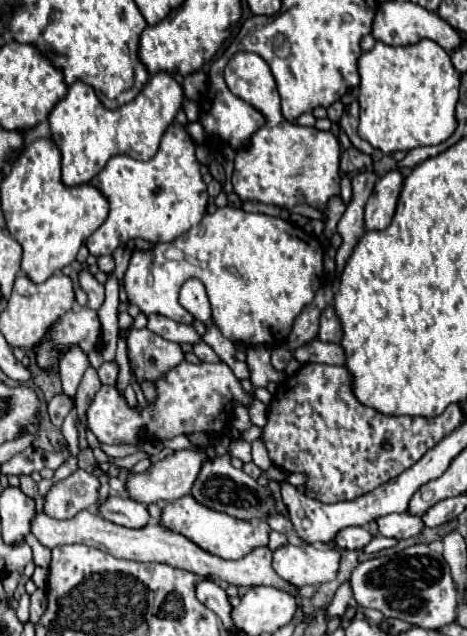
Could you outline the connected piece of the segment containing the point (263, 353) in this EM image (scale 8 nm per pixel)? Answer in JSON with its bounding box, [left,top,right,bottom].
[248,345,284,387]

